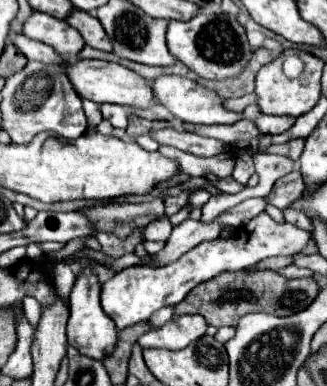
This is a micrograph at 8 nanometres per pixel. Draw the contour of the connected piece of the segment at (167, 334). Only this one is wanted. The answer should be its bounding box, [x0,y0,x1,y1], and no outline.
[138,314,206,350]

